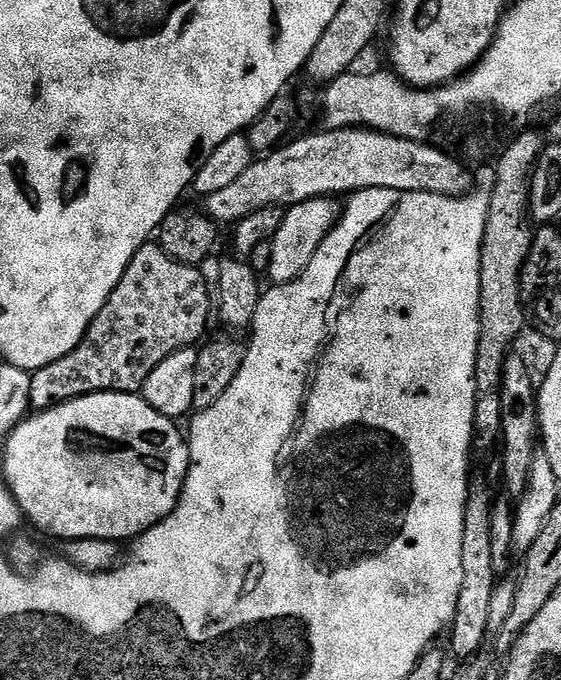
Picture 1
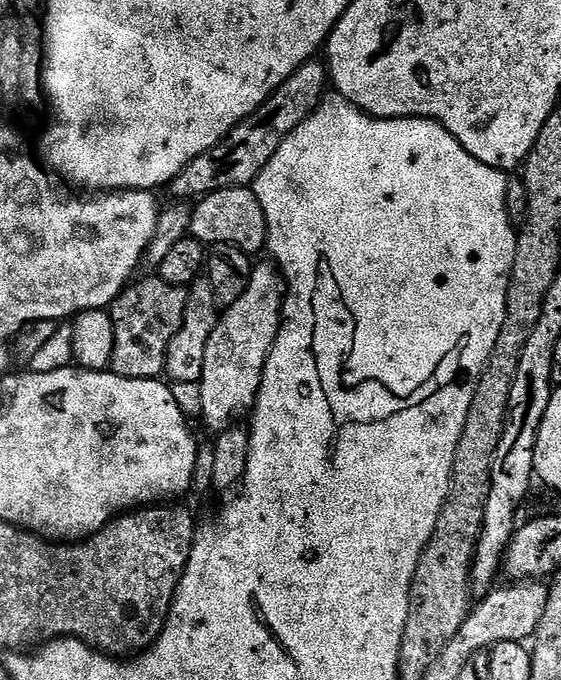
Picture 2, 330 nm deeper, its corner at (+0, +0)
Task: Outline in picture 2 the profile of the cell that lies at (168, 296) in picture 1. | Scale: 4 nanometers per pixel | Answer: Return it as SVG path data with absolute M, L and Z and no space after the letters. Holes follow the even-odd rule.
M159 278L138 280L129 283L110 306L110 315L116 324L110 368L122 378L155 380L165 375L168 347L182 326L188 294L181 285L167 284Z

